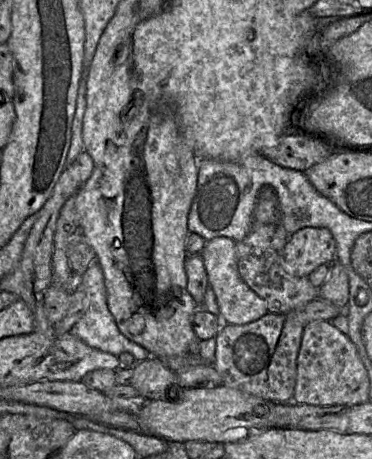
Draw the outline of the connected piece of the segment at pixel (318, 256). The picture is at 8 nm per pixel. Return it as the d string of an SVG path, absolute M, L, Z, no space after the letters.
M305 227L289 237L283 252L286 270L298 277L309 275L323 264L332 264L336 261L336 241L327 228Z

